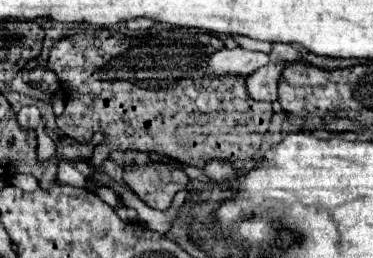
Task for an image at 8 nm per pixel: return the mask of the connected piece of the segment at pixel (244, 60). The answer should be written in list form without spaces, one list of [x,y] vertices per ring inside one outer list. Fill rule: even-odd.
[[[234,48],[234,50],[216,50],[210,60],[208,60],[208,72],[212,72],[212,76],[248,76],[252,72],[256,72],[258,68],[266,66],[270,62],[268,54],[264,52],[248,52],[242,48]]]

